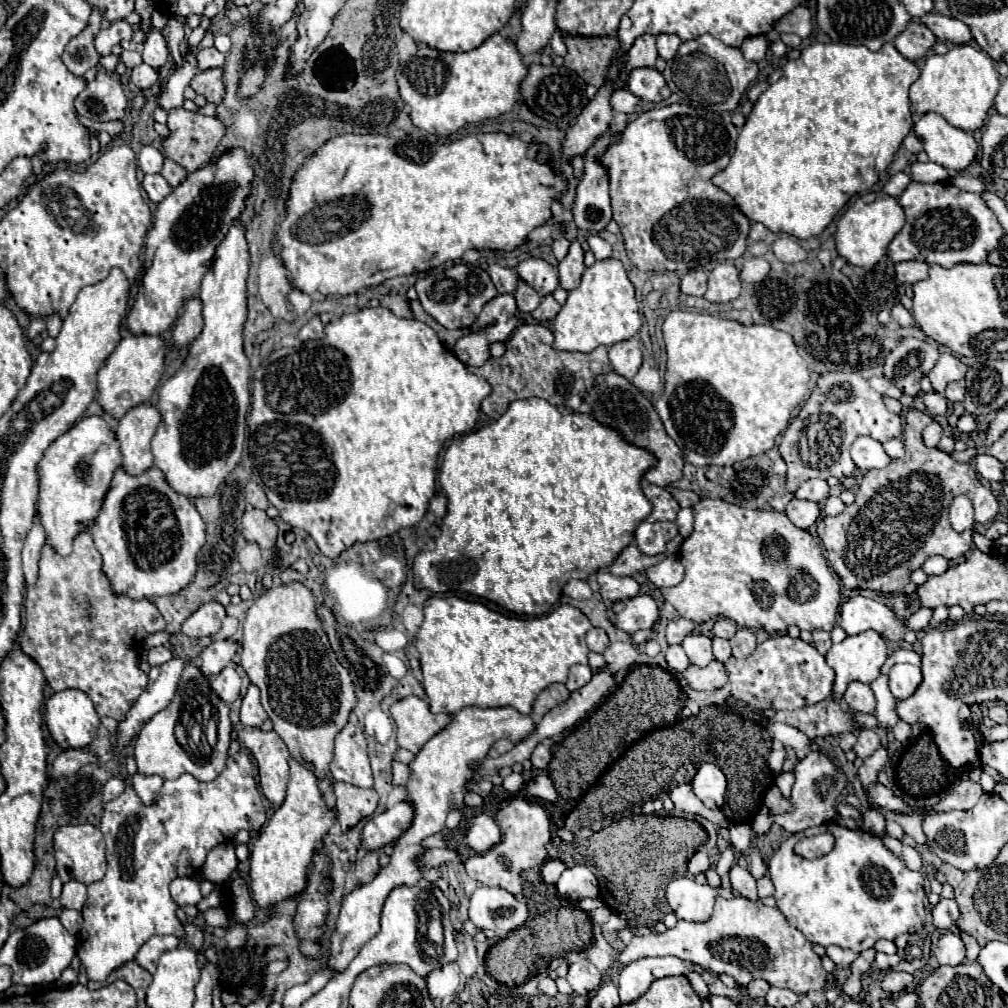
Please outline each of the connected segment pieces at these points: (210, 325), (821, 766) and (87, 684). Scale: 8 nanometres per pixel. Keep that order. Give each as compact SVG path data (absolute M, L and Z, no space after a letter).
M233 225L225 235L223 243L217 247L211 269L205 273L201 283L201 303L203 303L203 329L189 347L181 369L169 377L159 391L159 413L161 423L155 437L151 439L151 449L155 455L155 467L159 467L171 487L187 497L211 497L223 479L235 469L241 459L241 449L245 441L245 415L251 405L249 397L249 359L243 353L243 323L247 319L247 271L249 271L249 247L245 241L245 227Z
M813 749L795 767L795 785L793 785L793 793L791 793L791 801L795 805L795 811L785 813L785 815L777 815L775 823L781 825L789 833L799 833L809 827L819 827L819 825L831 821L837 815L835 801L845 791L845 787L847 787L847 775L841 771L835 757L829 753L823 753L819 749Z
M83 529L73 539L73 551L67 557L55 553L49 543L43 545L39 559L39 577L33 585L27 587L25 613L27 621L19 637L19 645L29 657L33 657L41 665L47 685L53 691L79 689L89 695L101 717L107 715L117 721L125 719L129 709L147 687L147 673L143 673L135 663L139 645L149 633L165 629L165 619L155 603L151 603L149 599L135 601L127 595L113 593L111 583L101 569L101 555L91 539L89 529Z

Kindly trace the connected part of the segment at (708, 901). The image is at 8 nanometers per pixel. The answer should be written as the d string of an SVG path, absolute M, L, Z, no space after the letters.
M691 877L673 879L667 885L667 903L671 905L677 919L683 919L683 921L693 921L693 923L707 921L711 917L715 897L718 896L727 899L734 897L732 891L697 883Z

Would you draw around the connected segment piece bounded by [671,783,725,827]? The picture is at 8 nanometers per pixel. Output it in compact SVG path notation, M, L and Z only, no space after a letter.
M683 783L683 785L675 787L675 789L671 791L671 801L675 803L675 809L677 809L677 811L683 811L685 815L701 815L701 817L713 821L713 823L719 825L719 827L725 825L725 821L719 821L719 817L717 817L715 811L707 809L707 807L701 803L701 799L693 793L691 783Z

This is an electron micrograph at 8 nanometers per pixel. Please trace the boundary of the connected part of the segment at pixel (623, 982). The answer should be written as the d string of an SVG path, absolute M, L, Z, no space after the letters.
M645 957L639 959L619 973L619 997L621 1003L631 1003L639 999L653 981L667 975L687 975L689 967L683 959L675 957Z

